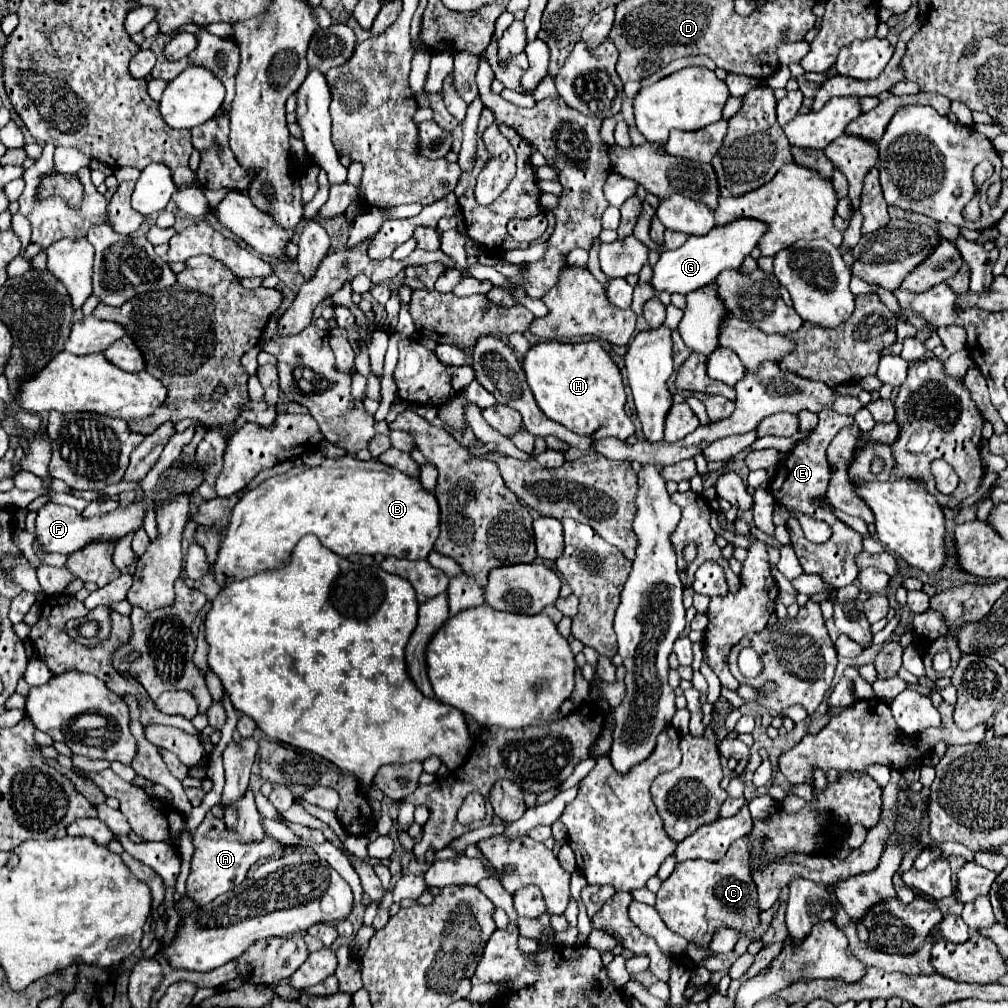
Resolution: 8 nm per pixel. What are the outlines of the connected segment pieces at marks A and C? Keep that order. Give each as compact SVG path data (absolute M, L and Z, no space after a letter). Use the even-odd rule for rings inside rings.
M206 814L202 824L196 830L192 830L194 852L192 852L192 860L190 860L190 874L186 880L186 896L194 904L204 906L204 904L212 902L218 894L224 894L224 892L232 890L234 886L238 886L246 878L246 872L252 864L262 860L262 858L268 858L270 854L276 854L276 840L274 838L264 838L262 842L240 844L236 840L236 834L228 832L220 818ZM260 852L264 852L264 856Z
M736 840L718 862L686 860L678 864L670 878L662 882L654 908L674 934L704 948L708 948L714 928L730 926L740 930L742 936L754 930L758 926L756 886L750 876L750 850L746 840Z

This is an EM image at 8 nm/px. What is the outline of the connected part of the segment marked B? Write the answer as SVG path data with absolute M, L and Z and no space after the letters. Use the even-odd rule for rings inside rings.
M350 454L336 459L325 458L316 468L302 464L290 468L280 476L268 478L240 498L240 502L232 508L232 518L220 544L218 560L214 566L214 580L224 588L230 580L244 580L260 570L272 570L274 566L280 566L290 558L296 542L306 534L318 536L322 546L336 552L338 556L382 554L418 560L426 558L432 550L440 532L438 526L440 508L436 496L426 492L420 480L410 478L374 459L361 461Z

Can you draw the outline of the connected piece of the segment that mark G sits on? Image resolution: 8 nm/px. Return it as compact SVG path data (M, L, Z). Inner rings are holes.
M740 218L730 222L728 226L720 226L710 230L706 236L688 236L686 244L676 250L664 250L660 260L652 268L650 286L656 292L668 292L668 294L688 294L698 288L708 286L714 282L714 278L726 270L726 268L738 268L744 256L752 252L752 248L758 244L758 238L766 232L764 222L756 222L750 218Z

